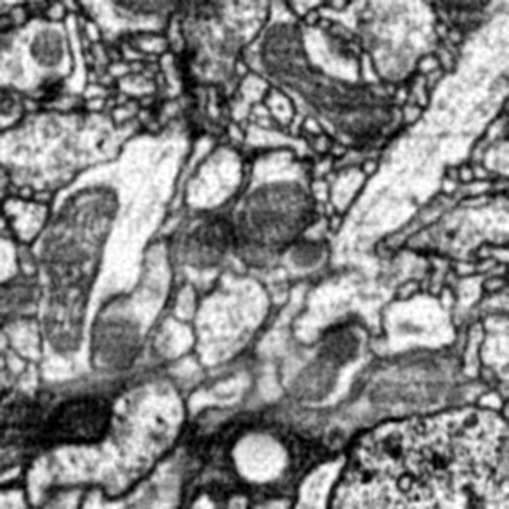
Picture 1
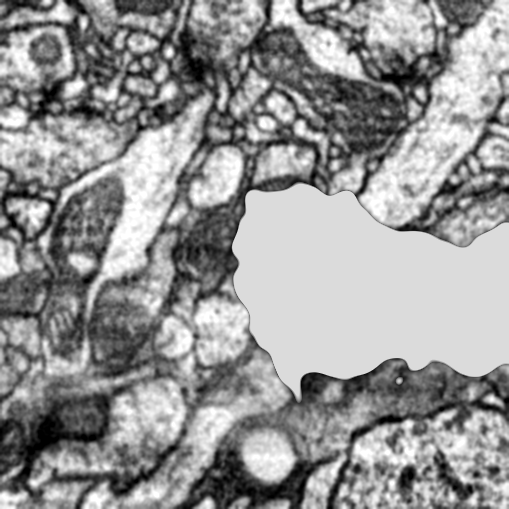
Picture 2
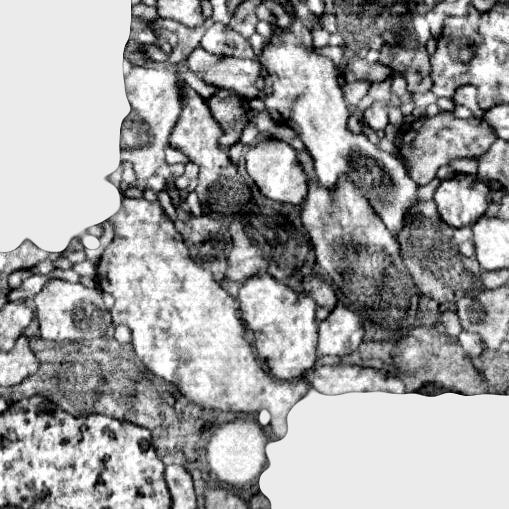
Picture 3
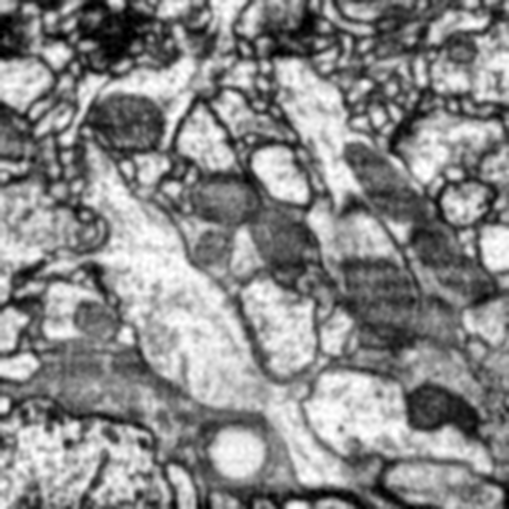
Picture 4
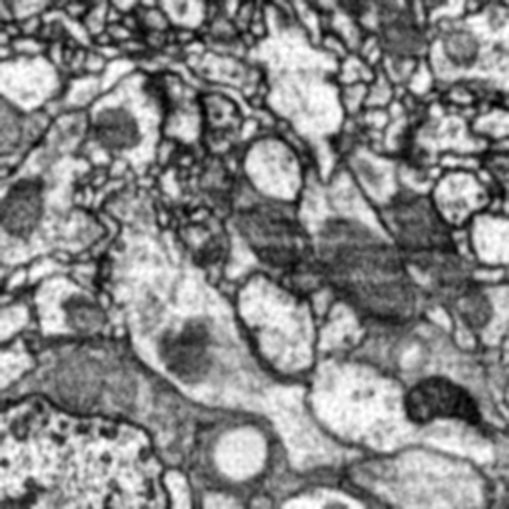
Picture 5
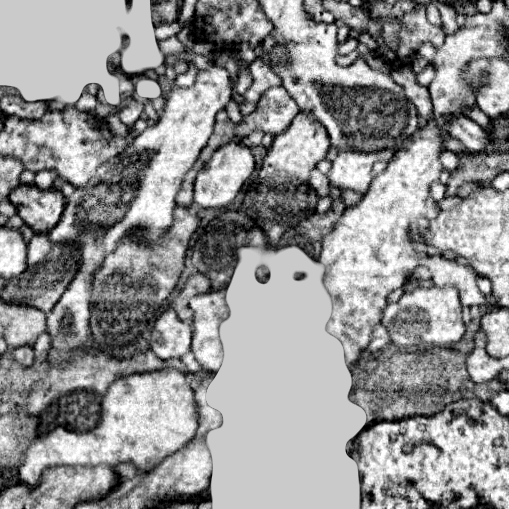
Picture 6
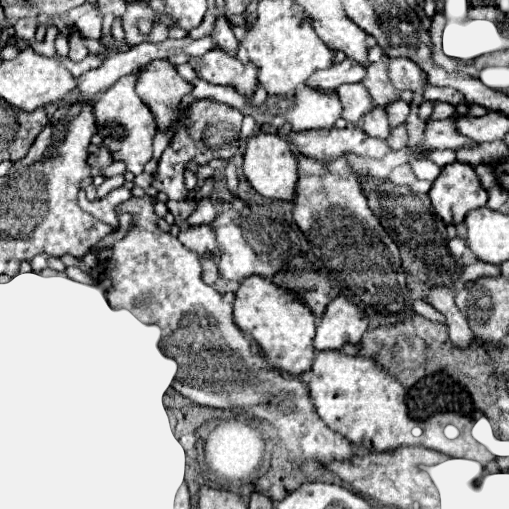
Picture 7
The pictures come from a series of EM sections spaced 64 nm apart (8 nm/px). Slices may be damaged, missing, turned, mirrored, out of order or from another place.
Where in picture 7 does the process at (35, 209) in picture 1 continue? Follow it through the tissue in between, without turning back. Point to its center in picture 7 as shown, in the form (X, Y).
(457, 190)

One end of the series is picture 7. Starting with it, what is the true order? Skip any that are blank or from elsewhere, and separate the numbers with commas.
7, 5, 3, 4, 6, 2, 1

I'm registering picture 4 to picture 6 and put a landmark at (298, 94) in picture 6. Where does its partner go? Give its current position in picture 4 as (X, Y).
(210, 94)

